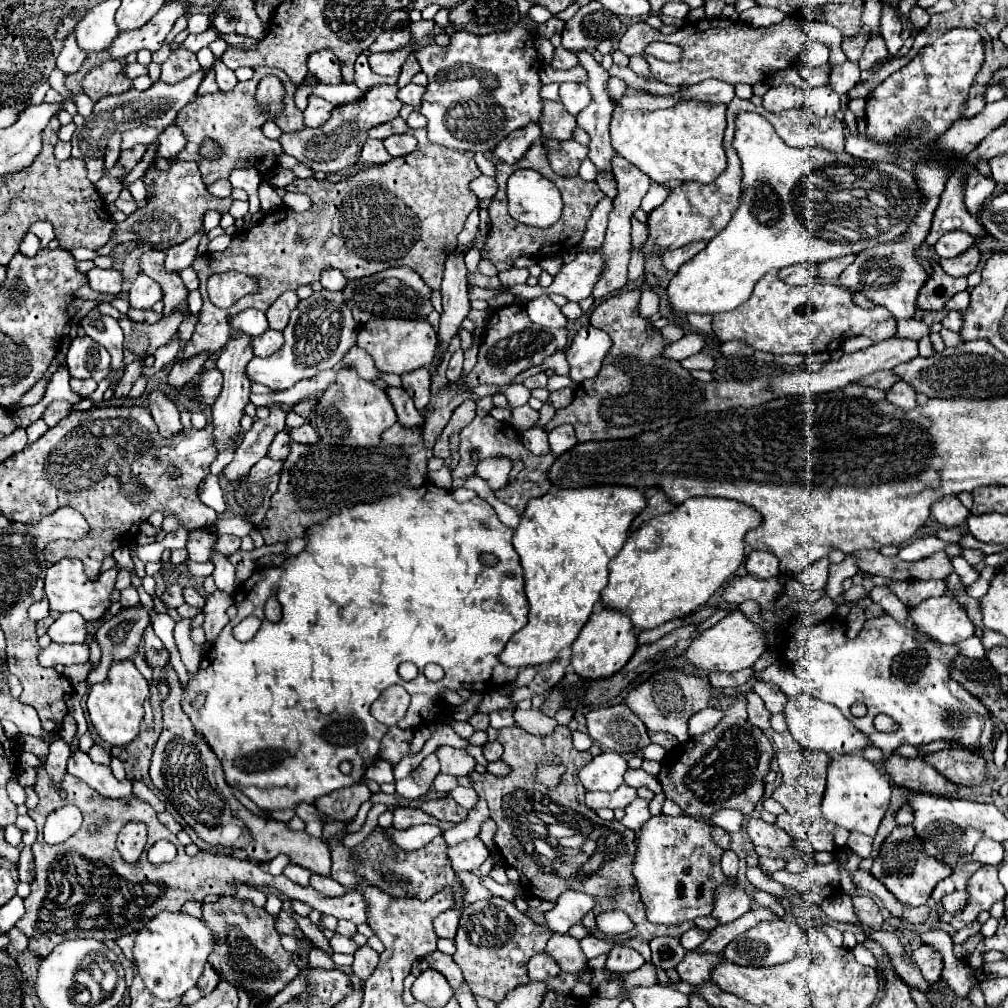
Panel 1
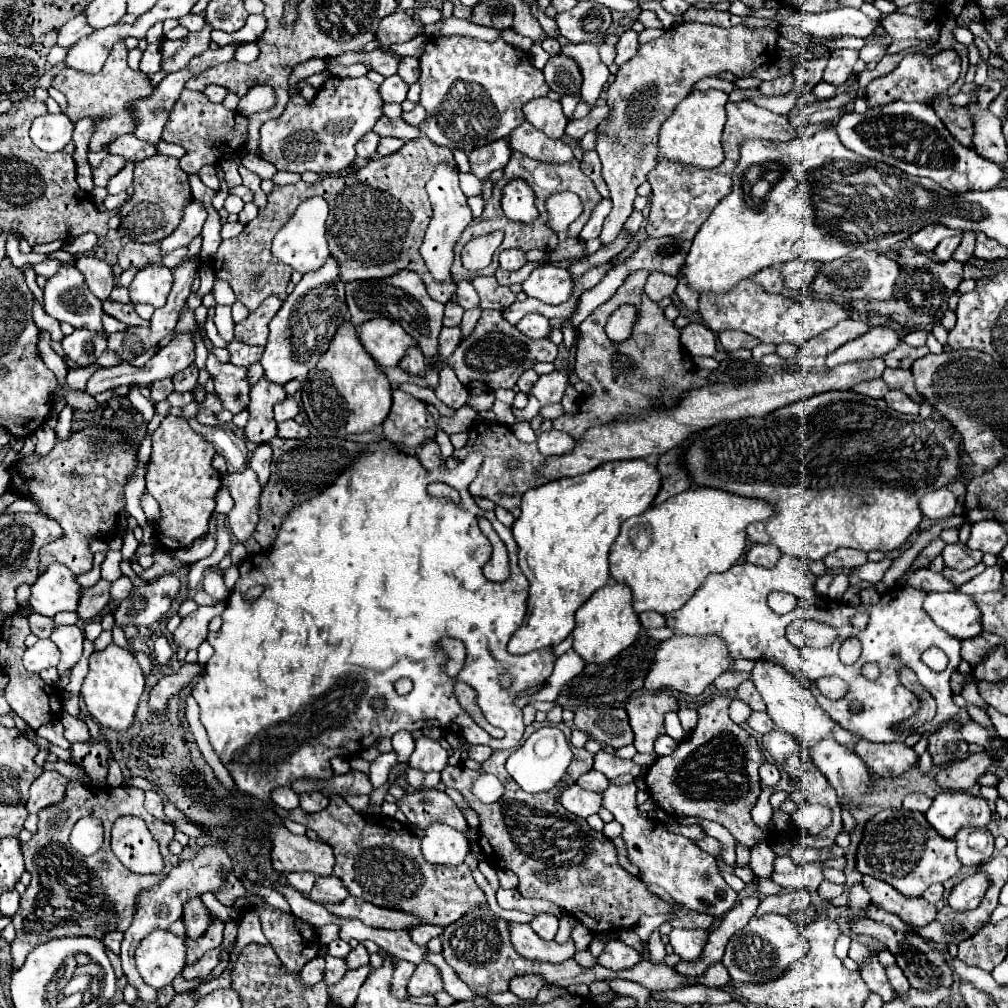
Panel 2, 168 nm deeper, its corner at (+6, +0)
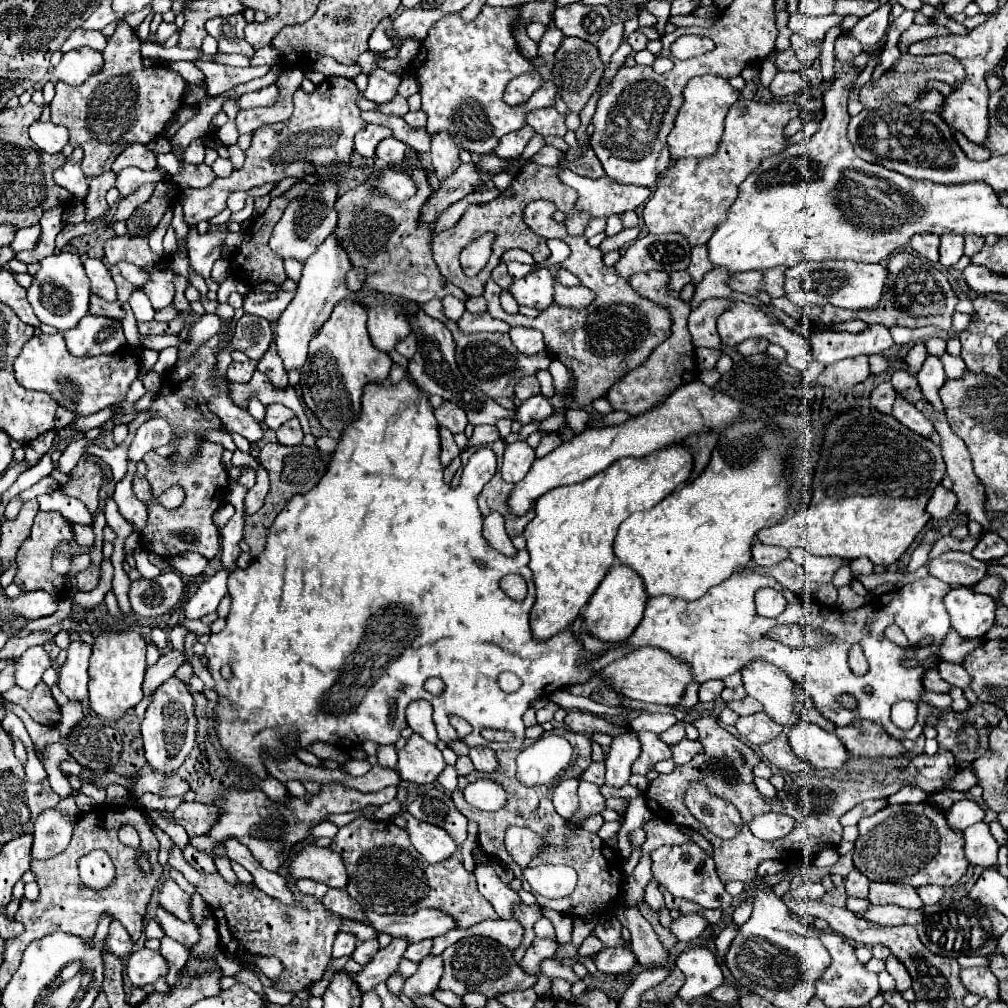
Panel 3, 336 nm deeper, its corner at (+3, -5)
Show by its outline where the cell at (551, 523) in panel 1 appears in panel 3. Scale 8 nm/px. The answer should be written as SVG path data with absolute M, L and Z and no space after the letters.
M672 444L642 458L620 458L592 478L554 488L536 500L536 516L522 534L528 542L528 566L536 582L536 602L530 614L536 640L548 640L560 630L570 628L614 564L612 544L620 522L632 512L650 510L672 494L688 480L692 464L690 446Z

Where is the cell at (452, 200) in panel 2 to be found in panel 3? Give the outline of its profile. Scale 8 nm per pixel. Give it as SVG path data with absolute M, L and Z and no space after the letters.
M438 132L432 136L430 160L432 160L434 174L438 180L446 178L448 174L452 174L452 170L456 170L460 166L458 152L460 152L460 146L452 140L452 136L448 132Z

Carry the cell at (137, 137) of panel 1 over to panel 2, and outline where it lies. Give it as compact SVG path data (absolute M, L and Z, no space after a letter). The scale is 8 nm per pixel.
M127 133L127 135L121 135L117 137L111 145L109 145L109 153L115 153L115 155L121 155L125 157L127 161L141 161L145 157L151 157L155 155L155 145L151 145L149 141L143 141L143 139L137 139L135 135Z

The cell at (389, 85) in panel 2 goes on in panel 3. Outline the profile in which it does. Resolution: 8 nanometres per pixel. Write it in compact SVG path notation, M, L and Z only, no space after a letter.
M376 68L368 74L368 88L364 90L364 96L376 104L382 104L396 96L398 86L400 86L400 78L396 74Z

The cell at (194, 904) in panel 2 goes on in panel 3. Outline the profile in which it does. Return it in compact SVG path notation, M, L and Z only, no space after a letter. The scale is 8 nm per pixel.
M166 878L160 888L158 888L158 896L156 896L158 904L164 906L164 910L176 914L180 920L190 922L190 894L186 894L172 878Z

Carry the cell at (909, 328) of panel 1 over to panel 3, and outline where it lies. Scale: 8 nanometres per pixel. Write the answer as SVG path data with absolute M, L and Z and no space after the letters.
M860 356L860 358L848 358L848 360L840 360L832 366L826 366L824 372L816 378L816 384L832 388L838 394L844 394L850 388L854 388L856 384L864 382L868 376L870 376L868 358Z

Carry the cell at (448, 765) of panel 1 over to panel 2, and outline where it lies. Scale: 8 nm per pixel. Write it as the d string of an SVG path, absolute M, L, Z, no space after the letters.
M429 737L415 741L415 751L409 757L409 765L421 771L443 771L449 765L449 753Z

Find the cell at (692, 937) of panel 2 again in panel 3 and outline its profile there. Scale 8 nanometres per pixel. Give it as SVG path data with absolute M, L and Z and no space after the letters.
M688 948L678 956L676 966L686 976L686 984L680 988L678 996L686 1004L692 1004L696 998L710 994L722 984L722 970L712 952L706 948Z

